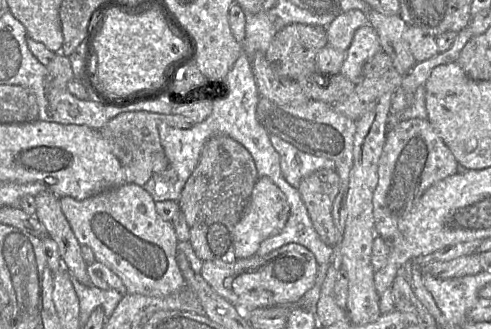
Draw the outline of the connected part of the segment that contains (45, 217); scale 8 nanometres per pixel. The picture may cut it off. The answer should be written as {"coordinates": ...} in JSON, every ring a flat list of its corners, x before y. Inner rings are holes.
{"coordinates":[[45,189,34,197,34,201,36,217,45,227,48,236,57,244,59,254,70,275,80,283,90,285,81,244,62,212,60,199,49,189]]}

